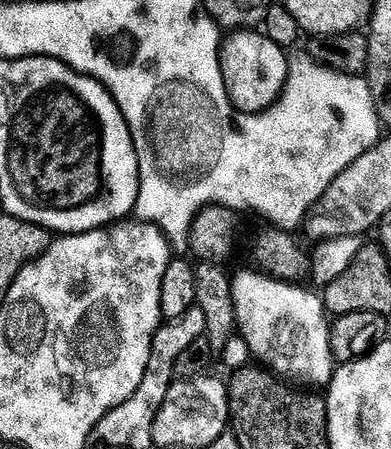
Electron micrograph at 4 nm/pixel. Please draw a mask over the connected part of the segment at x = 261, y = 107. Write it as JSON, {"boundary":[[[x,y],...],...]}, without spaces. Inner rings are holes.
{"boundary":[[[259,30],[237,31],[234,47],[230,49],[234,61],[240,65],[232,65],[232,71],[224,71],[224,80],[227,81],[228,95],[237,111],[247,111],[249,115],[259,115],[267,111],[282,98],[284,87],[288,83],[290,70],[289,56],[284,56],[284,51],[272,39],[260,35]]]}

